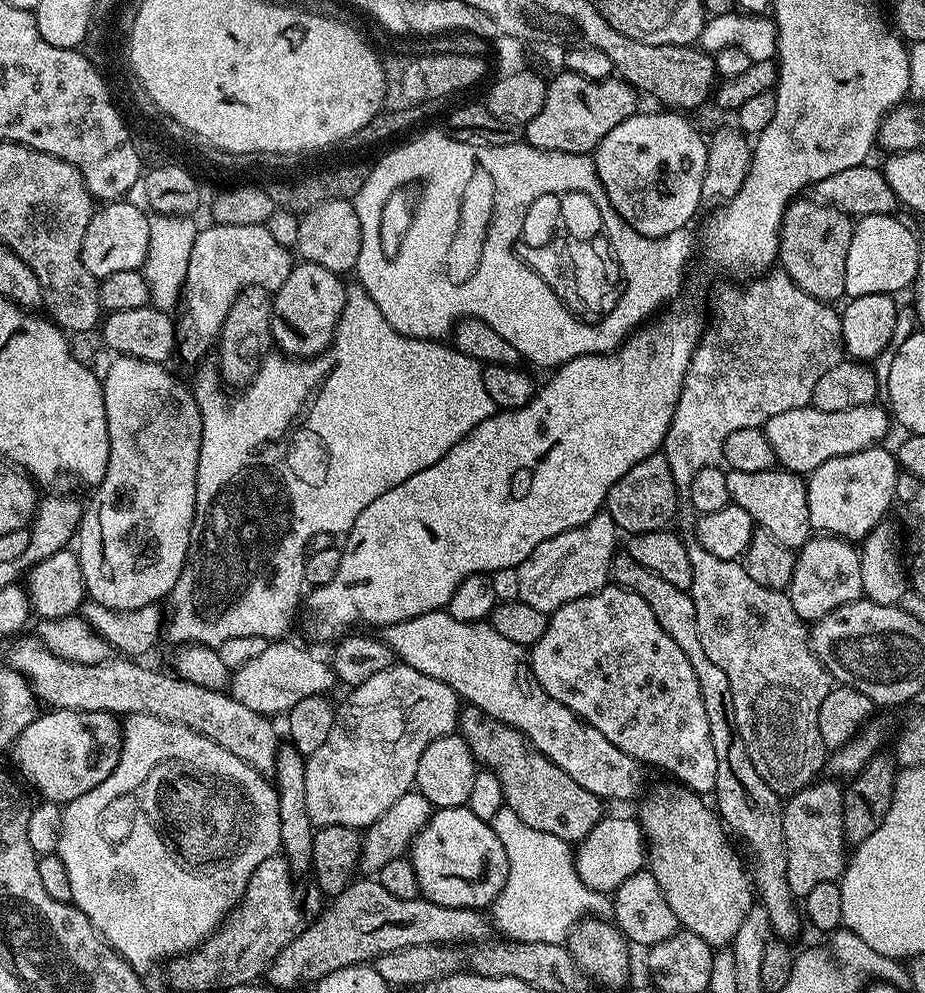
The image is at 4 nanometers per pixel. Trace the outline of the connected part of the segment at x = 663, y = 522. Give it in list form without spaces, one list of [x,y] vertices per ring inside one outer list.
[[[662,454],[642,458],[638,466],[630,466],[614,486],[610,486],[606,510],[614,518],[617,529],[624,534],[665,530],[676,516],[676,491],[678,485],[670,474],[670,462]]]

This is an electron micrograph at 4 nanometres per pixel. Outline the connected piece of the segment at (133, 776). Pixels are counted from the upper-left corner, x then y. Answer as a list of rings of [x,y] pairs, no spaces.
[[[132,714],[123,721],[122,724],[122,743],[120,745],[120,761],[118,766],[110,774],[108,778],[94,790],[90,790],[86,794],[82,794],[82,798],[74,798],[69,804],[63,805],[64,817],[62,818],[62,834],[60,835],[60,847],[58,855],[60,861],[66,866],[66,874],[70,874],[70,890],[72,891],[71,903],[75,904],[77,908],[82,910],[82,914],[86,914],[90,918],[90,922],[94,927],[100,931],[100,935],[108,941],[108,945],[114,949],[119,956],[121,956],[126,963],[130,965],[136,972],[147,974],[155,964],[163,965],[165,962],[171,961],[173,958],[183,956],[192,951],[194,948],[199,948],[233,912],[236,911],[237,904],[240,903],[244,896],[246,886],[250,882],[250,874],[254,867],[254,859],[252,860],[252,820],[256,824],[271,824],[276,826],[279,822],[279,798],[277,791],[271,783],[266,781],[265,773],[255,772],[253,768],[246,762],[242,762],[242,758],[238,758],[234,754],[230,754],[230,750],[226,750],[222,746],[218,746],[218,742],[214,742],[210,738],[206,738],[202,734],[198,734],[194,730],[190,730],[181,724],[175,724],[169,720],[163,720],[157,716],[146,716],[143,714]]]

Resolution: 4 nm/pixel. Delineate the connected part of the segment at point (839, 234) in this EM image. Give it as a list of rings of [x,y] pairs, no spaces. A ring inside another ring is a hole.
[[[815,198],[803,199],[793,200],[784,211],[784,221],[780,224],[779,267],[815,300],[843,301],[846,296],[846,254],[850,254],[853,217]]]

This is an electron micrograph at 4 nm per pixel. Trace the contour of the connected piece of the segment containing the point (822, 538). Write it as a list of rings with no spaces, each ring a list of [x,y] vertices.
[[[813,535],[798,550],[794,578],[788,583],[786,591],[790,606],[794,606],[798,618],[805,622],[821,620],[832,610],[838,610],[838,606],[846,606],[861,599],[864,596],[864,587],[857,545],[838,536]]]

